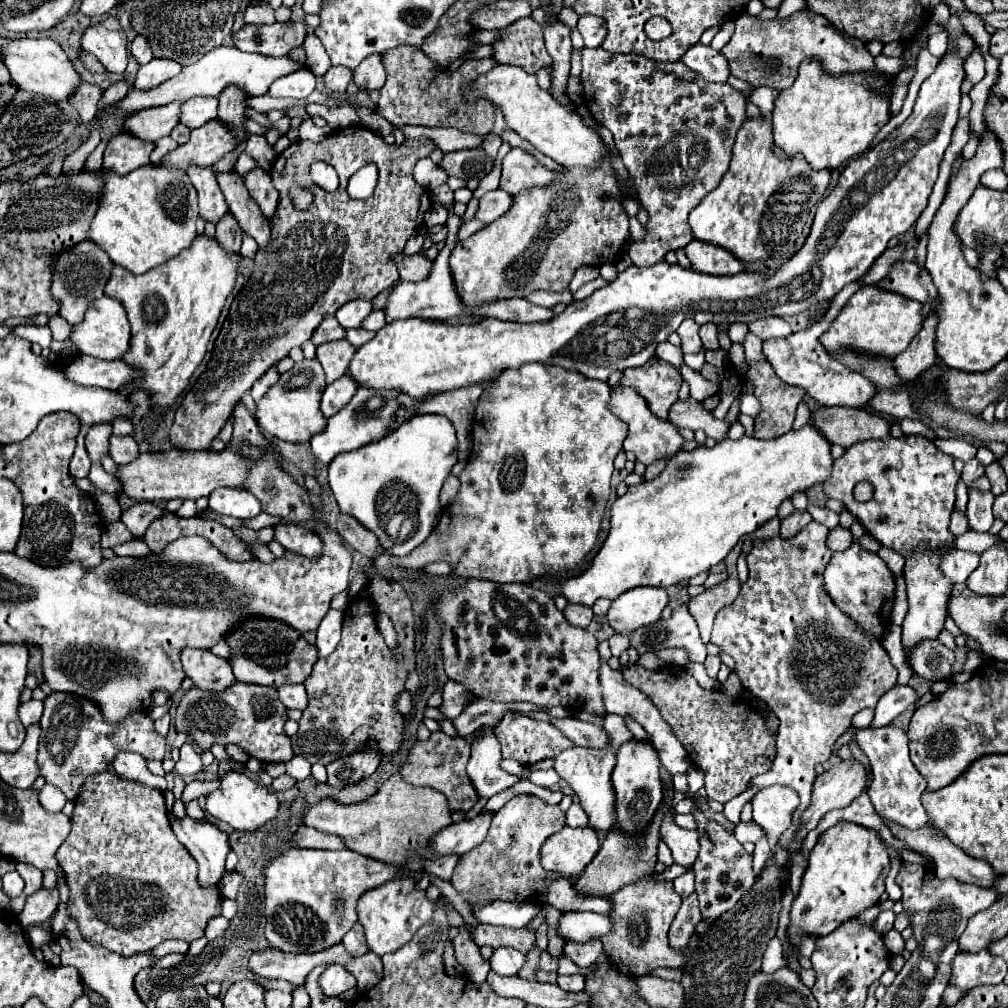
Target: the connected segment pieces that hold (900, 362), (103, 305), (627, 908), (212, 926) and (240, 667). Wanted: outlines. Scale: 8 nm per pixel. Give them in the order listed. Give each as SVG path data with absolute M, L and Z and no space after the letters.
M931 314L929 318L923 320L919 334L911 340L907 350L893 360L893 368L897 370L901 382L913 382L921 372L925 372L929 366L937 362L937 352L933 348L935 326L937 326L937 316Z
M111 296L93 300L89 308L85 310L83 322L73 326L69 340L79 350L79 354L87 354L99 360L119 360L127 352L129 340L131 340L131 330L129 330L129 322L127 322L123 304L113 300Z
M655 876L639 878L629 886L611 894L609 900L611 900L611 912L607 916L611 918L613 928L609 934L601 938L601 942L607 958L617 966L619 972L623 972L625 976L643 976L657 966L669 966L669 968L681 966L689 950L675 952L667 944L669 926L681 906L681 896L673 890L673 884L669 880Z
M211 918L211 920L209 920L209 926L207 926L207 930L205 930L205 938L207 938L207 940L221 938L227 928L229 928L229 920L227 920L227 918Z
M245 622L233 638L227 642L233 650L231 666L237 682L247 682L247 684L261 684L261 686L271 686L279 688L285 684L303 684L315 662L317 662L317 648L307 644L305 638L283 622Z

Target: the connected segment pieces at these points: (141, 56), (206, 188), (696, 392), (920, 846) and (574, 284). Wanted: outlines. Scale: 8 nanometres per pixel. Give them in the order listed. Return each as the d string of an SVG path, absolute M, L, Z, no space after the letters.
M135 36L135 40L131 42L129 50L131 50L131 54L135 56L135 60L137 60L139 64L147 64L147 62L153 58L151 46L149 46L149 42L147 42L145 36Z
M193 166L193 170L189 170L187 176L191 178L191 184L199 194L199 216L207 222L217 224L227 212L227 204L219 190L215 172L211 168L197 170L197 166Z
M681 366L681 376L683 376L683 380L691 386L691 396L695 398L695 400L699 400L699 402L703 402L703 400L707 400L711 394L715 394L717 390L719 390L719 386L715 386L713 382L709 384L709 380L705 380L699 372L693 372L693 370L689 370L689 366Z
M885 822L885 824L899 840L913 846L917 852L927 854L935 862L935 874L939 878L953 876L961 882L969 882L969 884L975 882L981 888L991 888L999 878L999 874L995 874L989 862L965 854L947 838L933 838L929 830L917 830L917 834L913 834L913 830L897 830L893 822Z
M583 264L583 266L577 268L577 272L575 272L575 276L573 276L571 284L569 284L569 290L575 292L575 290L581 288L583 284L595 280L597 276L599 276L599 268L597 268L597 266L587 266L587 264Z

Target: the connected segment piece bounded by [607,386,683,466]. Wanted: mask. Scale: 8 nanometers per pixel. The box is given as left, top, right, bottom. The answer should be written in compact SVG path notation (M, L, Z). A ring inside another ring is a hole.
M611 386L611 398L607 402L607 408L613 414L617 414L617 418L621 418L629 428L629 436L623 442L623 450L635 452L637 460L643 462L645 466L649 466L651 462L655 462L659 458L671 458L681 450L683 438L681 438L679 430L671 422L653 416L651 410L647 408L645 398L641 394L637 394L637 390L631 390L625 386Z

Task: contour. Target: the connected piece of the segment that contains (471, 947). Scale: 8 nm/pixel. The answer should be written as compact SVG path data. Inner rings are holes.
M461 932L461 938L453 940L453 948L455 948L455 958L457 962L465 968L467 974L471 974L471 980L475 984L483 984L491 966L489 962L481 956L479 946L469 938L467 932Z

